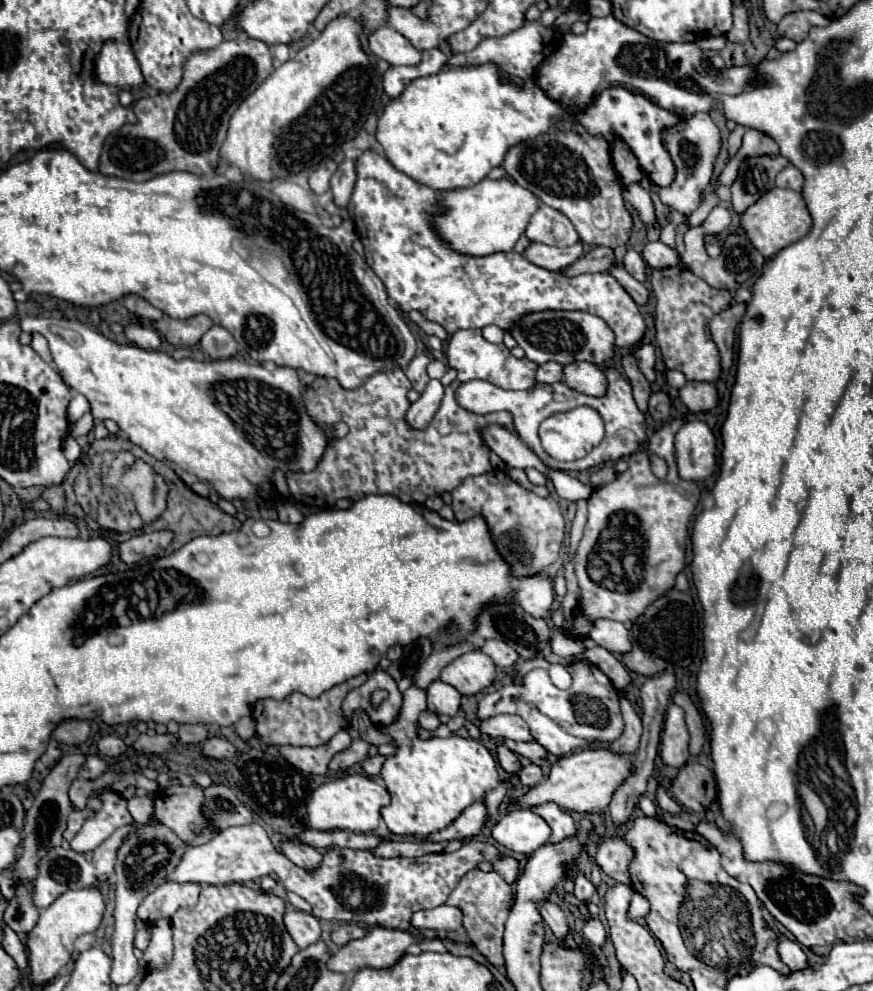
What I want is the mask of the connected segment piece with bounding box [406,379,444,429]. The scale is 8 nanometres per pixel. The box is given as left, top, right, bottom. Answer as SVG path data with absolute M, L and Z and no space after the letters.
M432 379L428 383L426 391L420 395L420 399L410 405L410 409L406 413L406 423L412 429L426 429L428 423L432 421L434 413L438 411L442 397L444 397L444 385L438 379Z

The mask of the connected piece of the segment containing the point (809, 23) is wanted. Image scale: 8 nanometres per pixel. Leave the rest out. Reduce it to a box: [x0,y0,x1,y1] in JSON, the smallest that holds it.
[778,11,830,43]

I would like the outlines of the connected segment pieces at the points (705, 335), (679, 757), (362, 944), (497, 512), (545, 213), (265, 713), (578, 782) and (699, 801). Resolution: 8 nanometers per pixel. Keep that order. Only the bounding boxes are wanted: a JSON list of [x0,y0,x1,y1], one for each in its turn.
[[650,269,730,381],[660,703,688,767],[328,927,418,973],[452,469,564,575],[526,203,580,247],[252,675,366,745],[512,749,632,813],[670,763,716,813]]

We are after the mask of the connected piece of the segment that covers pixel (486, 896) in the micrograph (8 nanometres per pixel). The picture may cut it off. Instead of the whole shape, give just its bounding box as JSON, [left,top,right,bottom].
[448,869,512,967]

